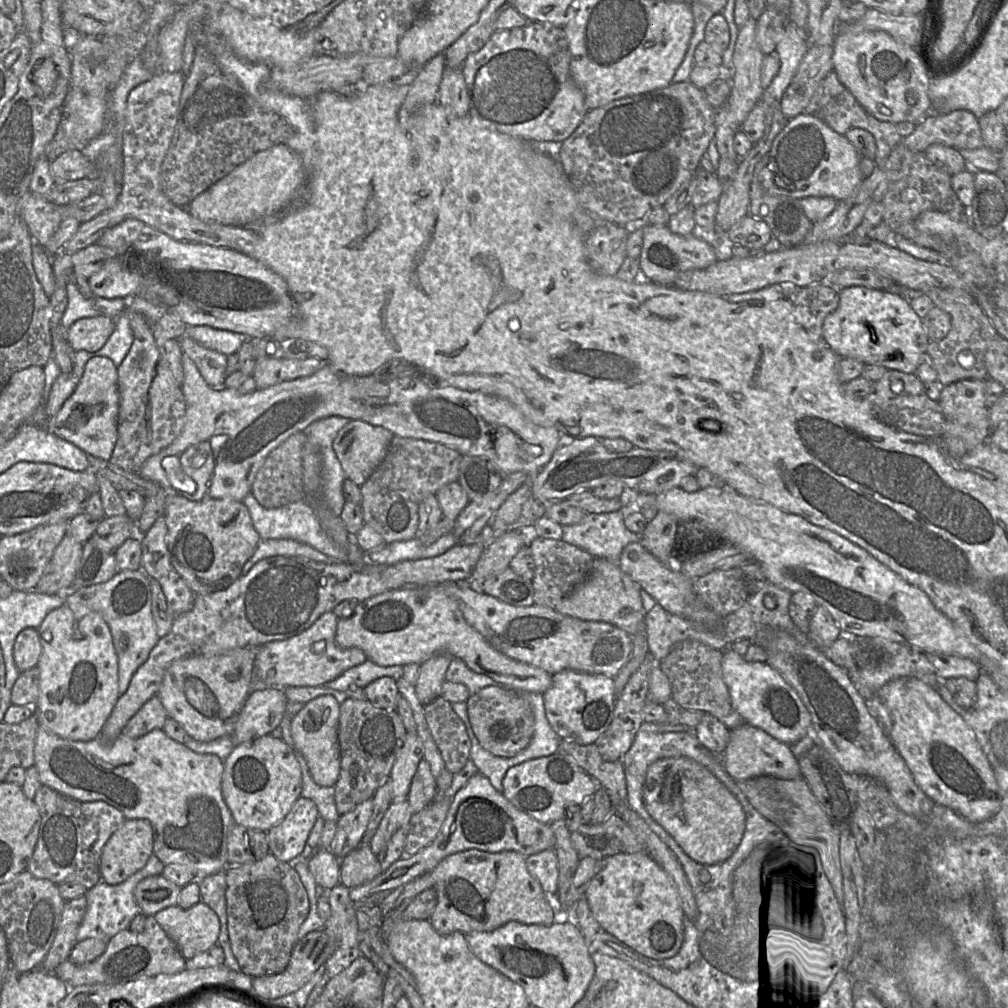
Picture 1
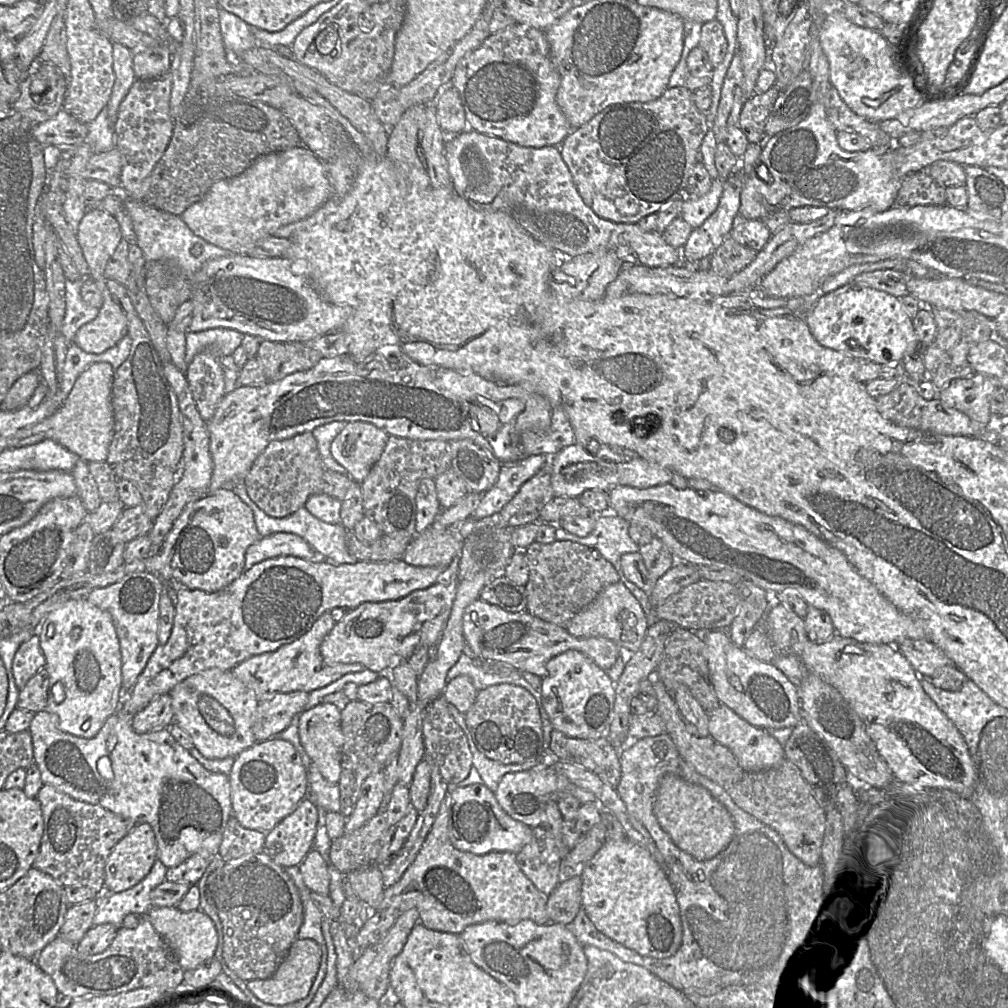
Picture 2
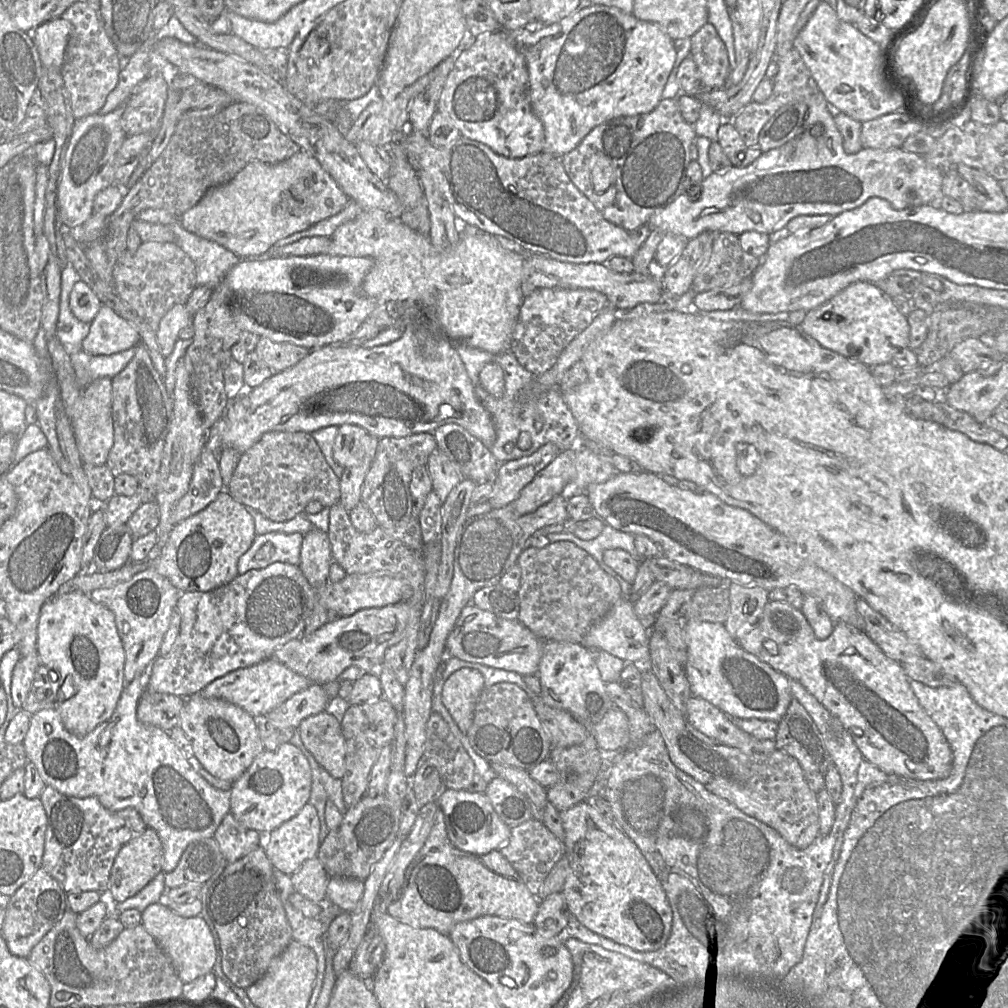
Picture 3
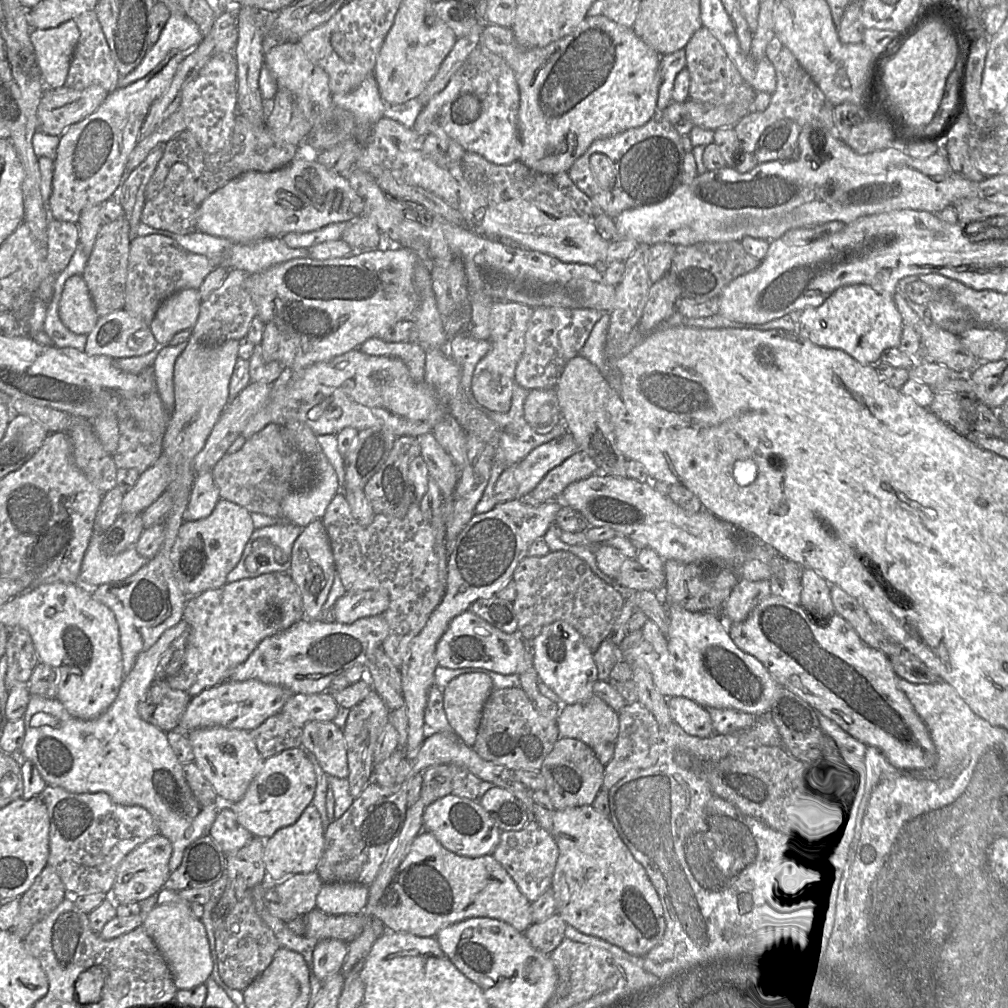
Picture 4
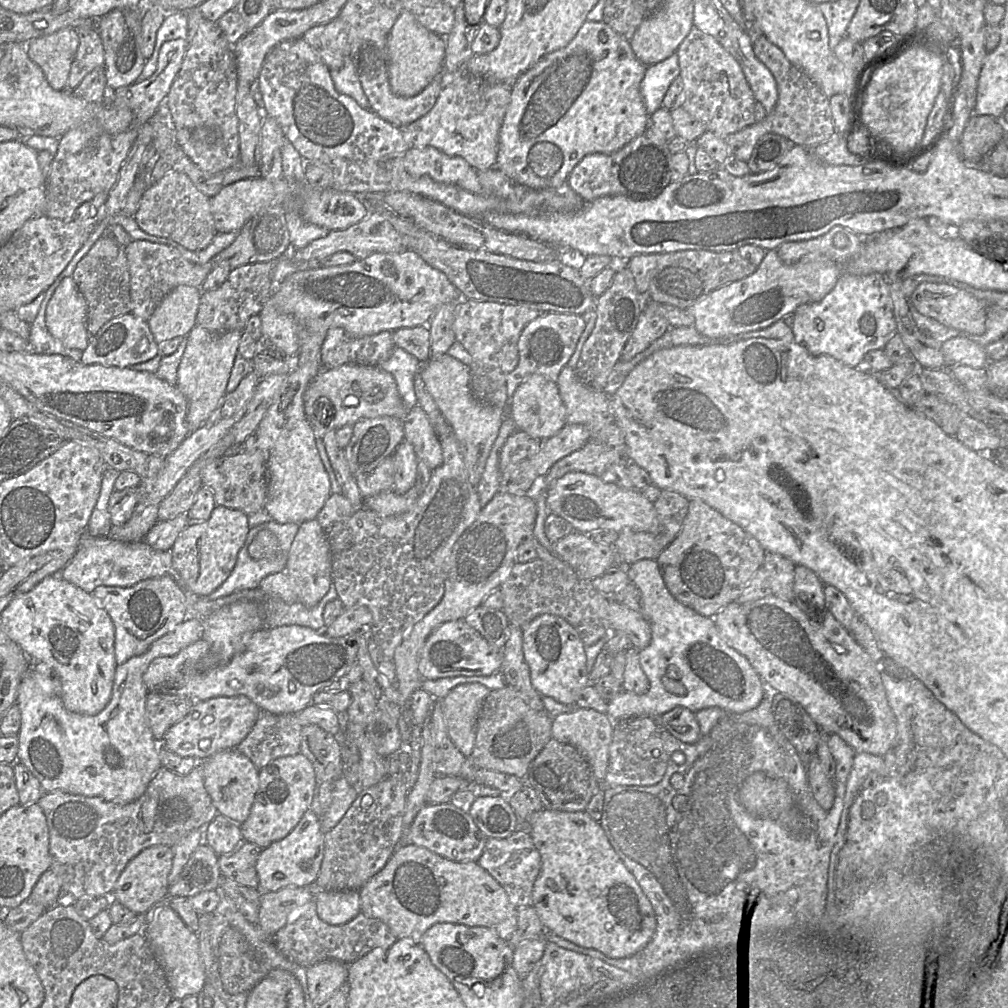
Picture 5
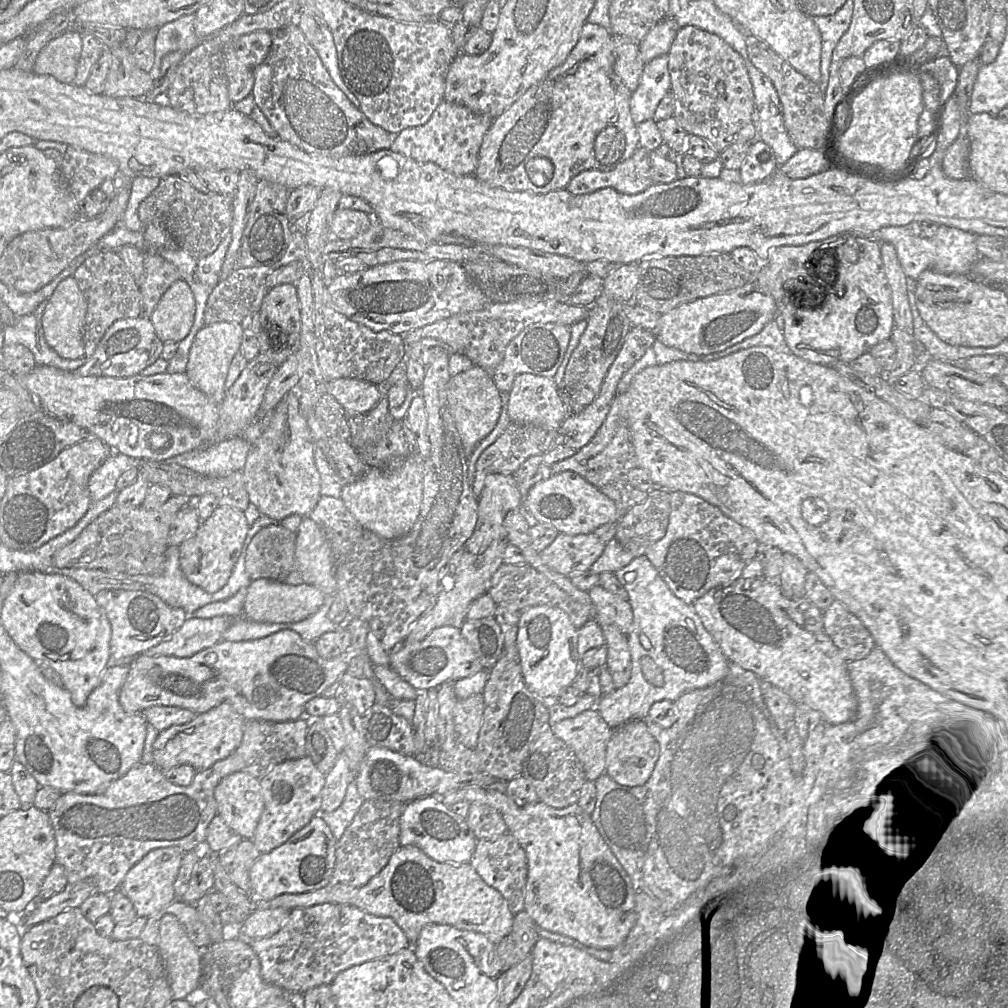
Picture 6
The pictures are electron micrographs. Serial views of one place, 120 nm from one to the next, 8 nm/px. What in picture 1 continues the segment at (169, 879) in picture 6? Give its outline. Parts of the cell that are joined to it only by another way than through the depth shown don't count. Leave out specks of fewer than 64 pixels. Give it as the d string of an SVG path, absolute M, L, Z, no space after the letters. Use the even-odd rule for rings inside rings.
M126 819L115 831L102 849L100 874L109 885L117 885L141 870L153 854L154 830L147 819Z

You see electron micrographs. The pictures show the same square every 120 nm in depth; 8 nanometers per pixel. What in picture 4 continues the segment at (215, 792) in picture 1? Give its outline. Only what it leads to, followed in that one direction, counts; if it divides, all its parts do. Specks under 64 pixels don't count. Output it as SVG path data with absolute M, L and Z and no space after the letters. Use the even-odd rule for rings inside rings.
M185 620L167 629L146 651L140 653L131 671L124 676L117 697L109 708L98 717L81 720L71 716L61 702L40 695L30 695L24 713L25 735L17 757L35 764L48 785L60 786L73 793L105 792L119 805L138 805L150 812L159 827L161 835L169 839L172 855L169 871L174 872L181 864L185 849L197 839L208 835L220 806L202 805L192 793L168 739L167 733L146 722L138 714L138 704L144 698L150 684L159 676L159 661L174 639L188 629Z

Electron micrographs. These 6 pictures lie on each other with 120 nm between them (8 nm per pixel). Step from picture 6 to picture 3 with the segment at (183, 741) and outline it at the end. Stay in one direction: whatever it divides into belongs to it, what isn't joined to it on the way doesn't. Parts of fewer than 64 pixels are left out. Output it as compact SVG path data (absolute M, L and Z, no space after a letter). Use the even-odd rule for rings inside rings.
M268 658L253 666L232 671L211 682L201 694L206 698L222 699L237 705L255 719L259 719L311 684L309 679L293 672L277 660Z

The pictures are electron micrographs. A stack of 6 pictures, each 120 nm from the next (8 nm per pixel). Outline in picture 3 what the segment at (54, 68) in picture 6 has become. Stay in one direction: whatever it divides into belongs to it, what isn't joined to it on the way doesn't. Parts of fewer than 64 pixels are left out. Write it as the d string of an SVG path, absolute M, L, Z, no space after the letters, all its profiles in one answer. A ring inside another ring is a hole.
M64 18L51 19L32 32L42 66L61 70L67 44L72 33L72 24Z

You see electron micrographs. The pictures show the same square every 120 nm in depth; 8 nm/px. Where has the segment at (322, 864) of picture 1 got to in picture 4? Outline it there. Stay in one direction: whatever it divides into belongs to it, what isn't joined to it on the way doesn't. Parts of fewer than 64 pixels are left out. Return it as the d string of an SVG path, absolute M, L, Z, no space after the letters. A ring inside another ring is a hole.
M317 871L289 876L274 886L282 904L297 915L305 916L316 908L316 898L323 886Z

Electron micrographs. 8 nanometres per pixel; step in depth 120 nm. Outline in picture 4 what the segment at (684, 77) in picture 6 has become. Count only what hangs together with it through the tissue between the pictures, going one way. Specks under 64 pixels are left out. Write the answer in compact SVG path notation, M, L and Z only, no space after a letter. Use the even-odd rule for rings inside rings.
M699 28L687 43L685 49L686 68L690 73L689 98L715 105L729 104L739 87L746 83L726 54L721 43L705 28Z

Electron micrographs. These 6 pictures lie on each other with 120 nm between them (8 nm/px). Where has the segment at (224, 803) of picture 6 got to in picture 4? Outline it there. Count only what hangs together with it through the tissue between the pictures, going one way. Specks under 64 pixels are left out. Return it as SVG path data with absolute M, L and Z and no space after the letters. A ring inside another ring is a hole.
M224 727L199 728L186 733L195 755L195 764L211 783L220 800L232 805L245 795L253 779L261 771L264 760L249 731Z

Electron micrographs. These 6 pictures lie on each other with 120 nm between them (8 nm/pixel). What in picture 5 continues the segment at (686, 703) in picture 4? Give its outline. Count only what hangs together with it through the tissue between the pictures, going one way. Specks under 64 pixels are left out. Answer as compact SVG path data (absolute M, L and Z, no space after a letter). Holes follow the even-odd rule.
M675 707L660 716L661 728L686 744L694 744L701 737L695 714L684 707Z

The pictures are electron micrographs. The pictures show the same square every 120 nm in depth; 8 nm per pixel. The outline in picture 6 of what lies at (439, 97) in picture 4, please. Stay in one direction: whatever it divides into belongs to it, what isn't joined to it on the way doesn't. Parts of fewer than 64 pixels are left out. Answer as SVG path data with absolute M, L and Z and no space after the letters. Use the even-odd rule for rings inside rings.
M444 99L426 124L406 128L394 136L390 150L410 157L419 163L433 162L454 175L471 175L474 174L477 167L479 150L483 138L494 120L488 115L475 113L463 105L448 102Z

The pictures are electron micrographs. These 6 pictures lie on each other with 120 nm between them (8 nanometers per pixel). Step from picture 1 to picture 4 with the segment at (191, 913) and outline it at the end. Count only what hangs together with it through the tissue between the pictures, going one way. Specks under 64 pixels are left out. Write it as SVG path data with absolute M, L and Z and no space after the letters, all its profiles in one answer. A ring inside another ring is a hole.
M156 905L144 915L143 927L166 960L178 990L205 984L213 970L207 933L201 919L170 905Z

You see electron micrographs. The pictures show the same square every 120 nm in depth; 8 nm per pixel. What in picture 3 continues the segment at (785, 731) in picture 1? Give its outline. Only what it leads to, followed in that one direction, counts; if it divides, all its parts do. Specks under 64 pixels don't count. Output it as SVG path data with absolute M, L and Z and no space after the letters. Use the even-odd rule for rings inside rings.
M684 620L687 662L684 672L692 696L710 702L730 718L779 722L793 698L790 679L745 651L729 634L724 624Z

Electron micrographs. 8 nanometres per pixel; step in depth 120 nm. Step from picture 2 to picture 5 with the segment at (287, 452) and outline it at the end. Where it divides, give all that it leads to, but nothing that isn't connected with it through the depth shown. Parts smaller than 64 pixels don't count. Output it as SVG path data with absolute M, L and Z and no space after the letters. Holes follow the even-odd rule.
M242 444L242 451L240 453L236 455L223 455L213 460L201 470L200 476L201 476L202 485L209 488L212 491L216 505L224 506L235 510L240 510L247 515L264 510L266 497L267 497L267 467L266 467L265 455L261 450L256 450L254 452L246 452L243 450L243 444Z

